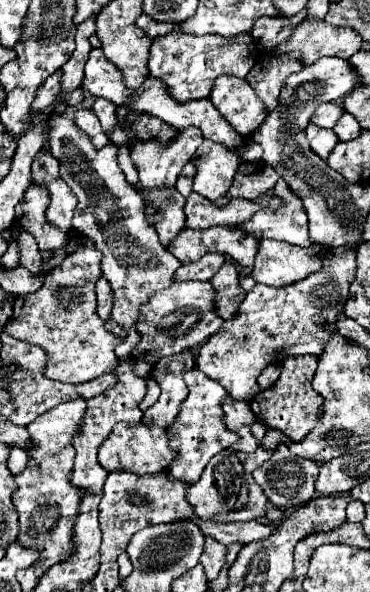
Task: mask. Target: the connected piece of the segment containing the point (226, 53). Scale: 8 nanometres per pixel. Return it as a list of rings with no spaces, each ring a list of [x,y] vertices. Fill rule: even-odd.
[[[175,29],[153,41],[149,57],[149,77],[163,81],[169,89],[169,95],[179,103],[191,99],[209,99],[213,83],[219,75],[245,79],[251,67],[255,65],[255,53],[257,53],[257,43],[251,35],[197,37]]]

